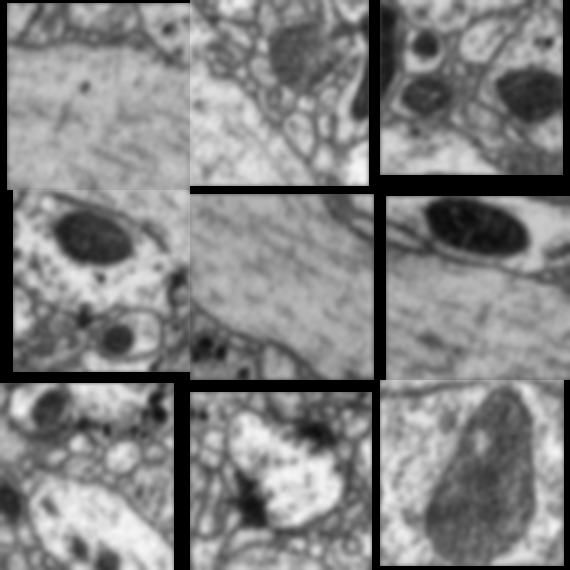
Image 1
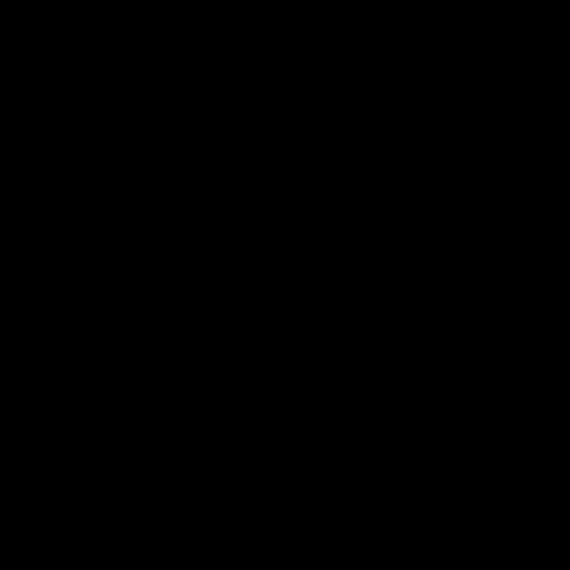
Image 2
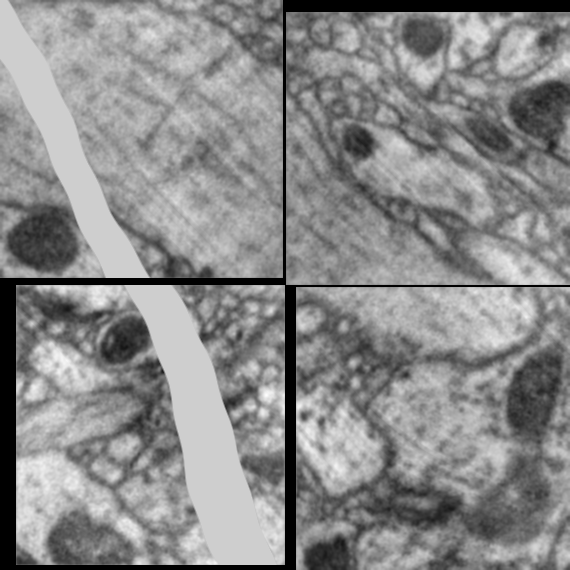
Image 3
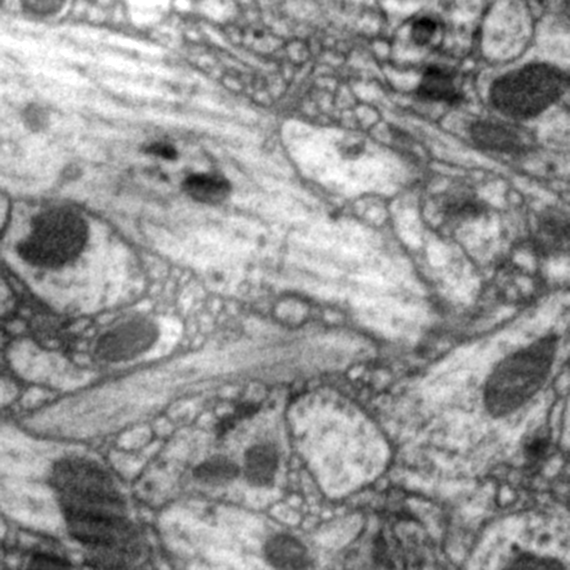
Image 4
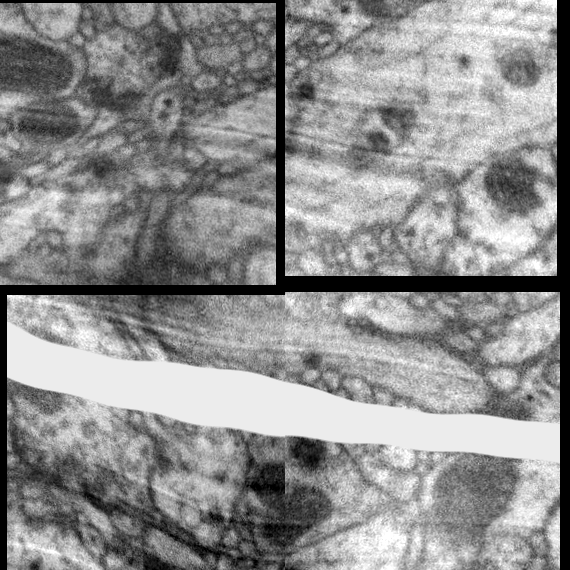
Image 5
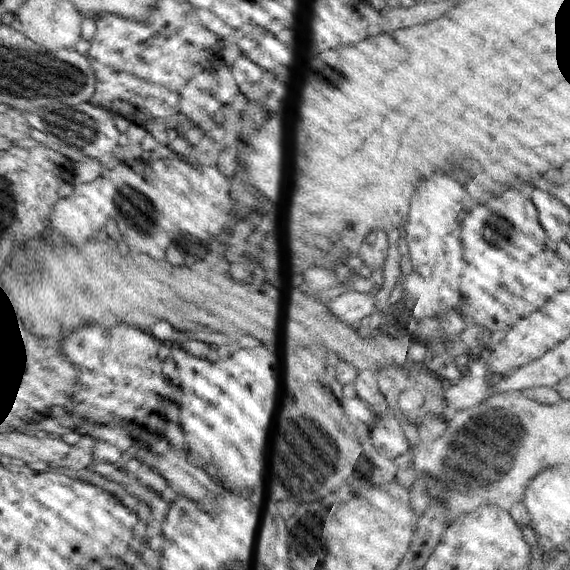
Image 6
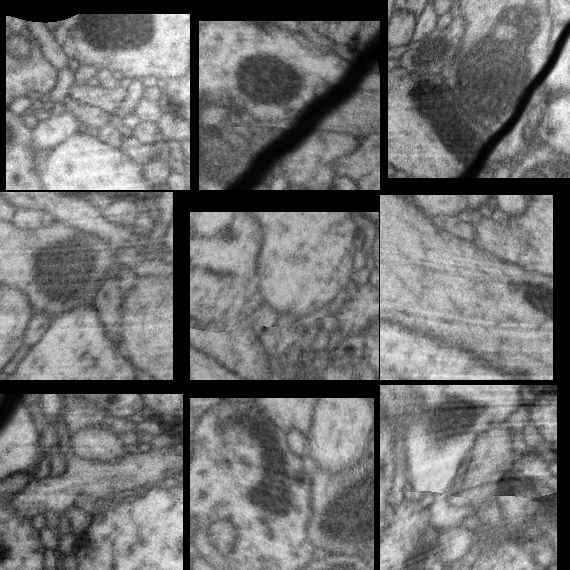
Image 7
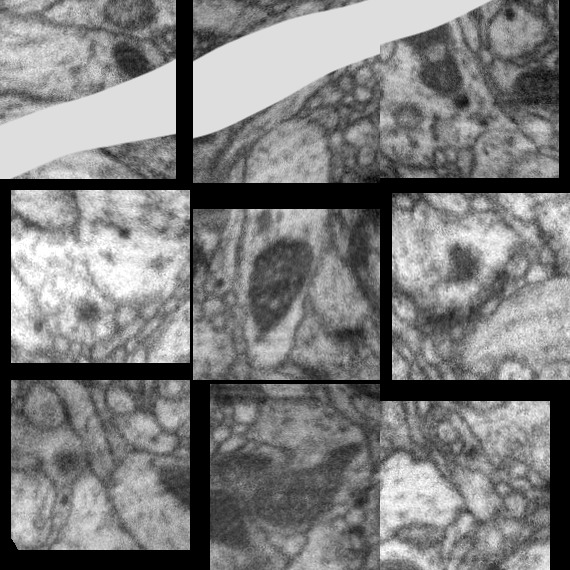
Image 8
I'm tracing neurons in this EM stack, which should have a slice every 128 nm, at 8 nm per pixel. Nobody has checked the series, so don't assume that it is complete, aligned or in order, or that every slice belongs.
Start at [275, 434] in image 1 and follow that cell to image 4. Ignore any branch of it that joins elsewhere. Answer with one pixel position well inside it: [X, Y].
[342, 446]

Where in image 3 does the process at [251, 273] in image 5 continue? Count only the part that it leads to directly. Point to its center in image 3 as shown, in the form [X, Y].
[307, 321]

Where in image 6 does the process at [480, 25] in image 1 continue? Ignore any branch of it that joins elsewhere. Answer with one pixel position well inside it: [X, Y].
[48, 20]

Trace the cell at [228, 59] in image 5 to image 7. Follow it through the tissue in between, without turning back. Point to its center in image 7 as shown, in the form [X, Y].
[111, 100]

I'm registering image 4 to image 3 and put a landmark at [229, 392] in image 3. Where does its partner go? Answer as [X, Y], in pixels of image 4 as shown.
[199, 402]

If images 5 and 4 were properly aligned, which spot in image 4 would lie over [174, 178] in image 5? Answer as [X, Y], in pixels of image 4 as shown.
[385, 217]

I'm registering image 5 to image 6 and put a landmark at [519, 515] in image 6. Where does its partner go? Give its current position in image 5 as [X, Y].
[537, 531]

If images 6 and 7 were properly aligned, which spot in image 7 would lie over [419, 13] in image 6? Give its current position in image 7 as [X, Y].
[464, 225]

